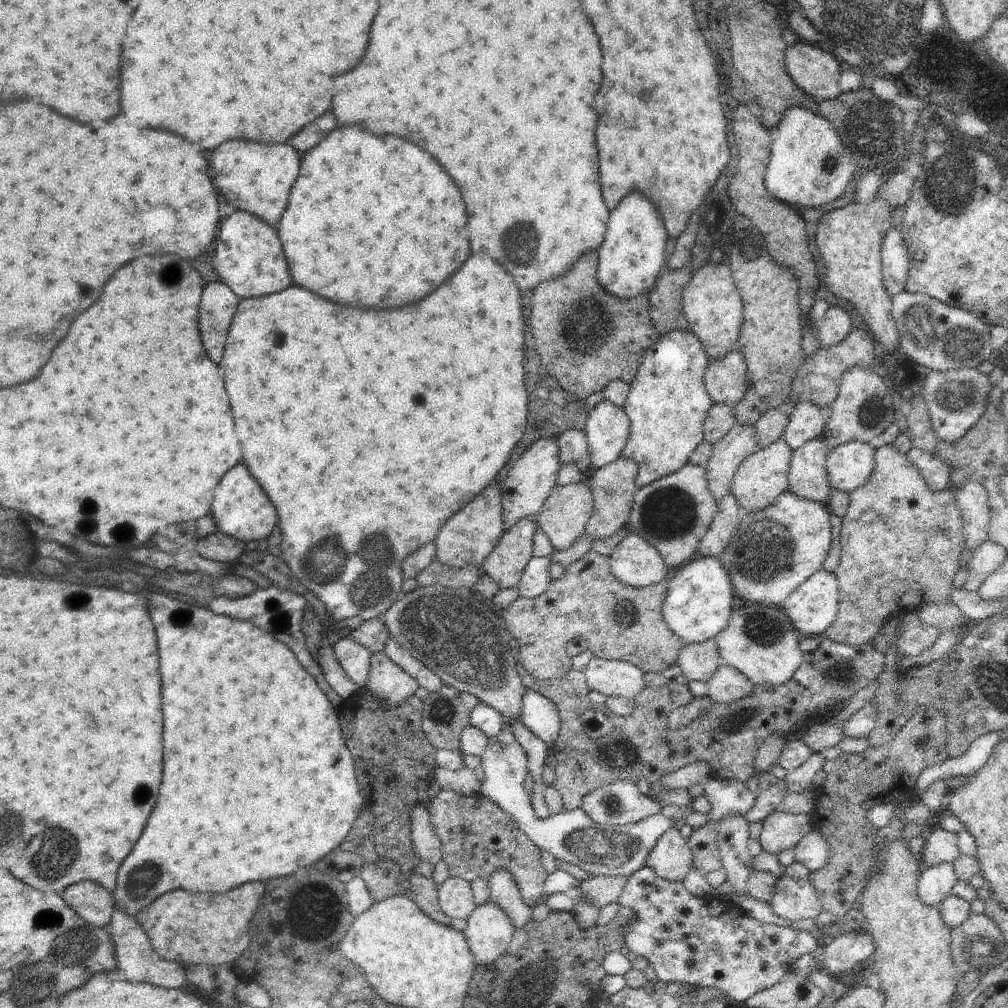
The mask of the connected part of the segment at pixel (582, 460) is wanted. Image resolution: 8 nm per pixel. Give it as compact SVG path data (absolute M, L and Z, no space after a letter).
M570 429L555 438L559 448L559 459L562 465L576 463L586 479L592 472L591 458L585 431Z

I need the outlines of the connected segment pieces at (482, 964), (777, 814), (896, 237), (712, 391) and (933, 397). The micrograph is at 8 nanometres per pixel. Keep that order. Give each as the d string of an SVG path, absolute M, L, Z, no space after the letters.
M492 900L476 907L466 921L463 933L477 970L486 969L506 954L516 928L500 905Z
M784 804L763 820L759 842L766 852L777 856L784 849L793 849L807 832L811 831L812 816L806 813L795 815L782 810Z
M900 229L887 232L881 248L881 273L887 293L893 297L905 290L909 277L910 259Z
M734 348L723 359L710 363L704 378L712 406L722 404L735 410L749 385L742 351Z
M966 367L947 371L931 370L922 383L921 395L926 401L935 433L949 443L955 443L980 418L988 404L992 385L986 374Z

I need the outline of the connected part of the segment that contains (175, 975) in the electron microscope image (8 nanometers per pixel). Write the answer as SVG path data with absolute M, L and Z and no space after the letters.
M114 908L111 918L112 930L110 936L115 942L115 955L118 962L118 970L126 974L128 982L150 982L154 986L165 989L179 989L185 982L186 969L177 962L167 961L160 958L152 948L150 938L143 931L143 928L134 917L127 914L126 911L120 911Z

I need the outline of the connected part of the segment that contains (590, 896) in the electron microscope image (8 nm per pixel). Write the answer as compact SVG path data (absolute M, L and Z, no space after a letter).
M599 875L584 880L576 887L580 891L580 900L592 903L599 910L617 901L629 876Z

